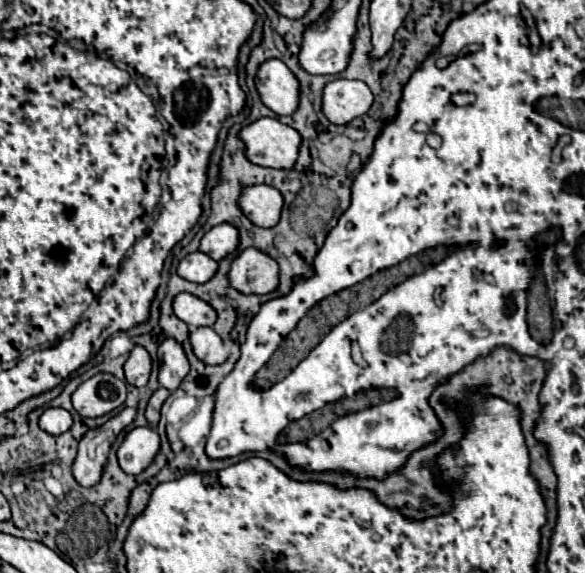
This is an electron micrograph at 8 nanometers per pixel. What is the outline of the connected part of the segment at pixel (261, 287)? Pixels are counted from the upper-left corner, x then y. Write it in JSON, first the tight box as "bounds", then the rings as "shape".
{"bounds":[228,249,278,295],"shape":[[[244,249],[238,257],[234,257],[228,281],[232,289],[246,295],[270,293],[278,285],[278,263],[260,249]]]}

